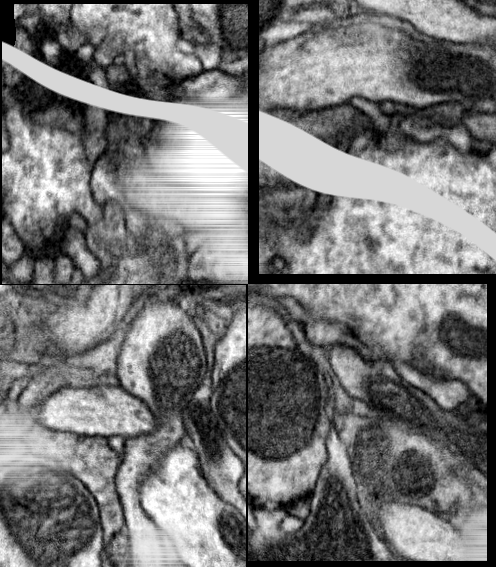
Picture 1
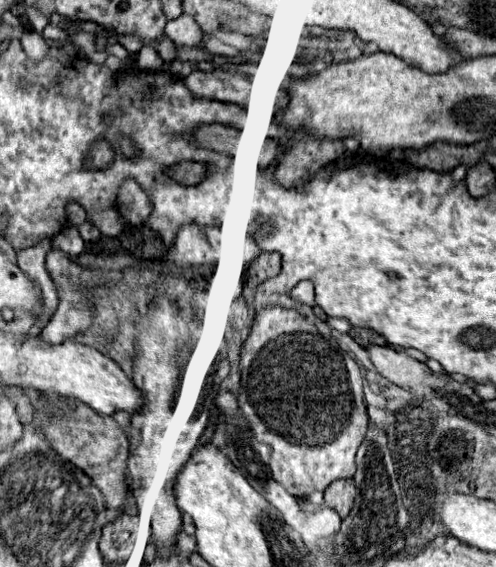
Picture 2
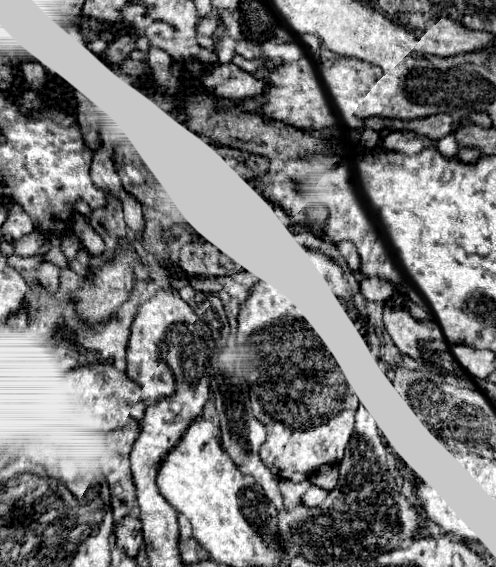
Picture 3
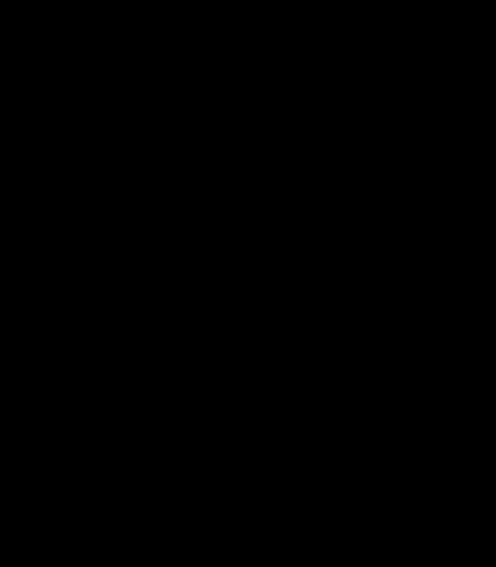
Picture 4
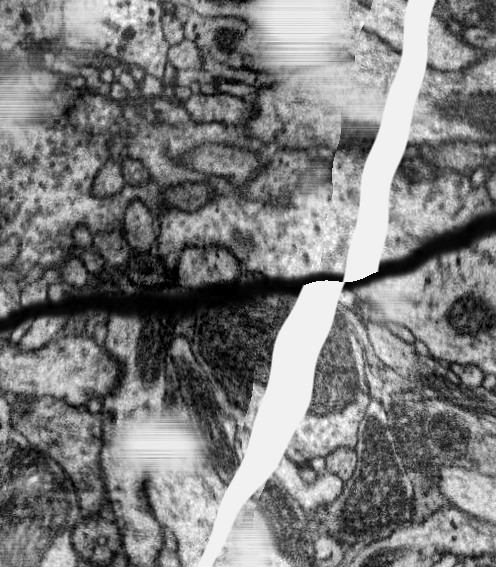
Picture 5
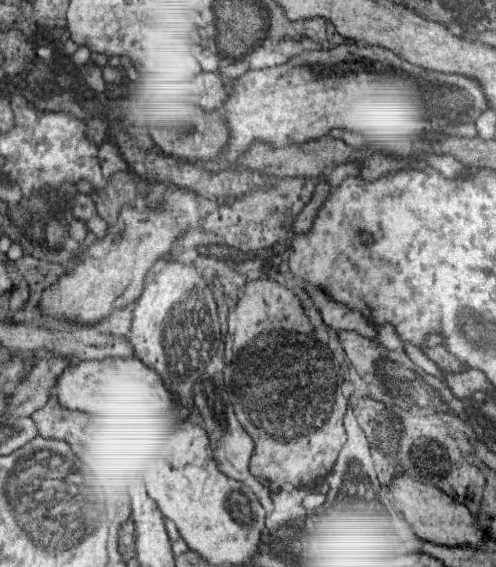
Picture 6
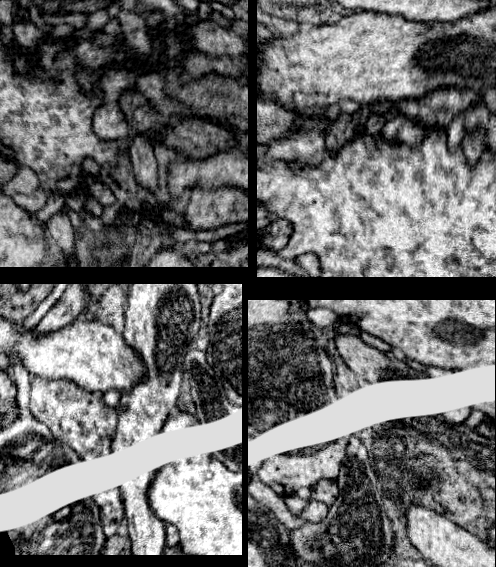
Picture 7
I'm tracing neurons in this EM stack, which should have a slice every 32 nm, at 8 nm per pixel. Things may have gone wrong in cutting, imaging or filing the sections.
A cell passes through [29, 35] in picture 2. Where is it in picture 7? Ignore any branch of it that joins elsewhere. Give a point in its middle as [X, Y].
[26, 34]

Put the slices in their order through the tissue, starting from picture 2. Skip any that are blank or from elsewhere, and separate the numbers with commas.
2, 5, 7, 3, 1, 6

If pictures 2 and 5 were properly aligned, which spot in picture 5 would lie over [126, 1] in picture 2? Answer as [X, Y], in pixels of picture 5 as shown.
[132, 29]

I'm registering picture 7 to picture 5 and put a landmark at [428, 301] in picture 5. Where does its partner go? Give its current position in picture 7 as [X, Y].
[409, 322]

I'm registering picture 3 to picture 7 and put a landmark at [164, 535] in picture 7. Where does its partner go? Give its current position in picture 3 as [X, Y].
[178, 525]

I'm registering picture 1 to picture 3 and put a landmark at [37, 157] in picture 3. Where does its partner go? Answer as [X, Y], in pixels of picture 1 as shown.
[36, 167]

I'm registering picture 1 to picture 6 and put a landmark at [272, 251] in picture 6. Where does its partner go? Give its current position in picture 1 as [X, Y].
[273, 265]

